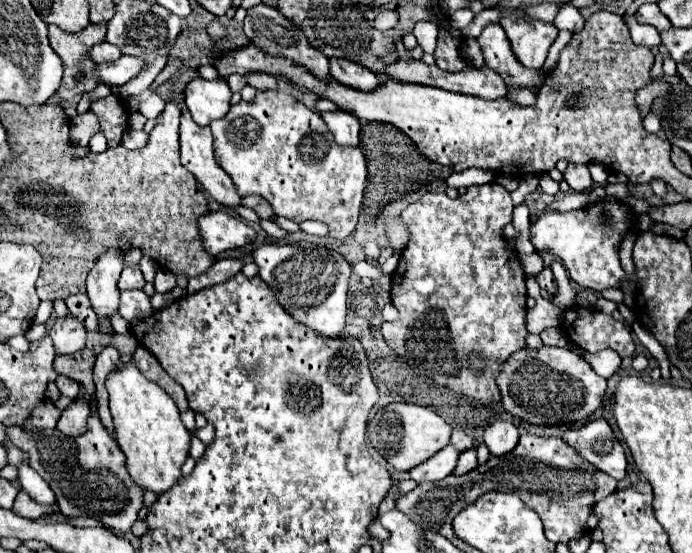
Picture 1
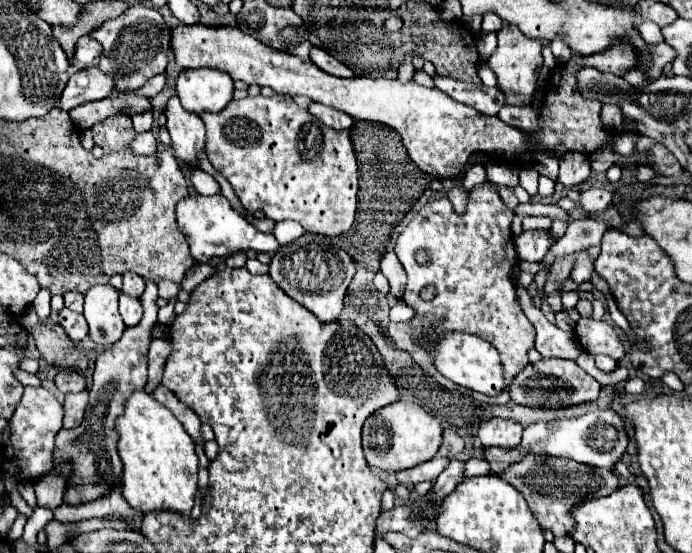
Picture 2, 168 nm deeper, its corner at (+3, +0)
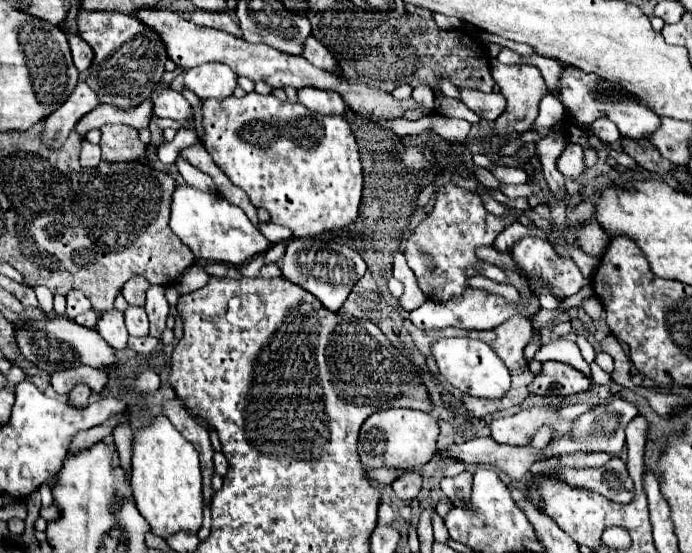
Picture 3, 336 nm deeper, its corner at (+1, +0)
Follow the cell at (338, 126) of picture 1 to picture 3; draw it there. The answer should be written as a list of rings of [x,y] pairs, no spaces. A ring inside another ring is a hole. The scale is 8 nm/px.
[[[301,87],[297,89],[297,97],[299,97],[299,103],[311,111],[317,111],[323,115],[345,113],[345,103],[343,99],[339,99],[339,95],[335,95],[335,91],[319,91],[313,87]]]

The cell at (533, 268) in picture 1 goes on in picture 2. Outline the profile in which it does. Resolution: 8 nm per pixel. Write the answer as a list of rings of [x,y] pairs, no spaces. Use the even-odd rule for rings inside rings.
[[[583,219],[583,221],[573,221],[569,223],[563,239],[559,239],[549,251],[547,255],[543,257],[541,265],[545,267],[541,273],[535,275],[535,285],[537,289],[541,291],[547,277],[549,277],[549,269],[553,265],[553,261],[561,255],[571,255],[571,253],[577,253],[581,249],[589,249],[593,245],[599,245],[601,243],[601,237],[603,233],[609,229],[607,223],[603,221],[595,221],[595,219]]]

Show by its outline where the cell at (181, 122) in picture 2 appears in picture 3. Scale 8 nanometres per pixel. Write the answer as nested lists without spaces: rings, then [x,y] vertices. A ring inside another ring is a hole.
[[[157,87],[155,95],[151,95],[151,101],[153,101],[153,115],[157,117],[169,117],[181,123],[189,119],[191,105],[179,91],[173,91],[171,87]]]

